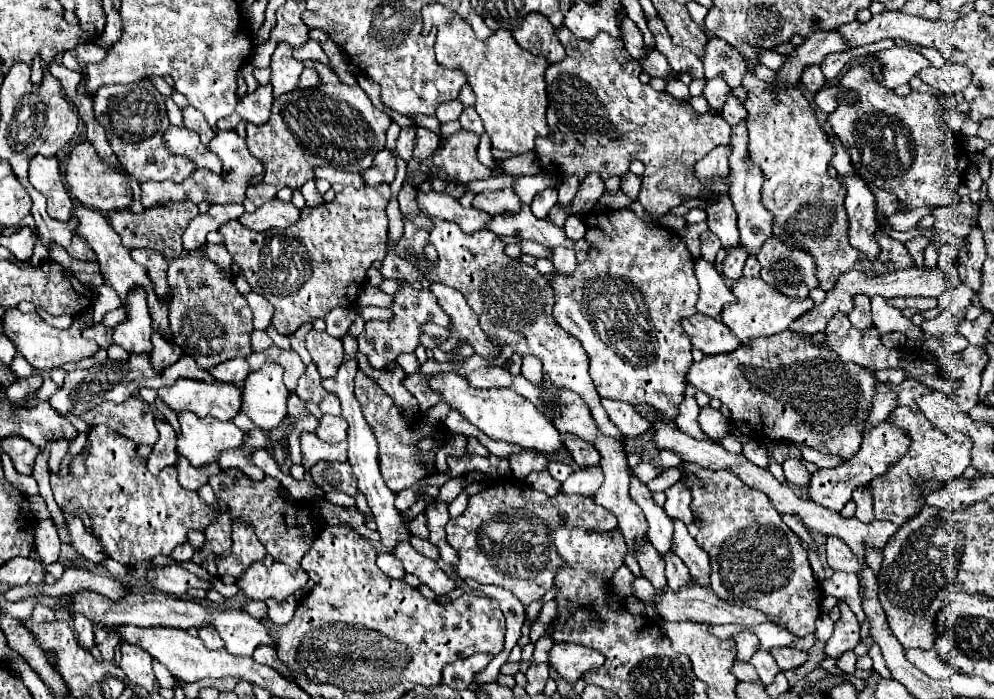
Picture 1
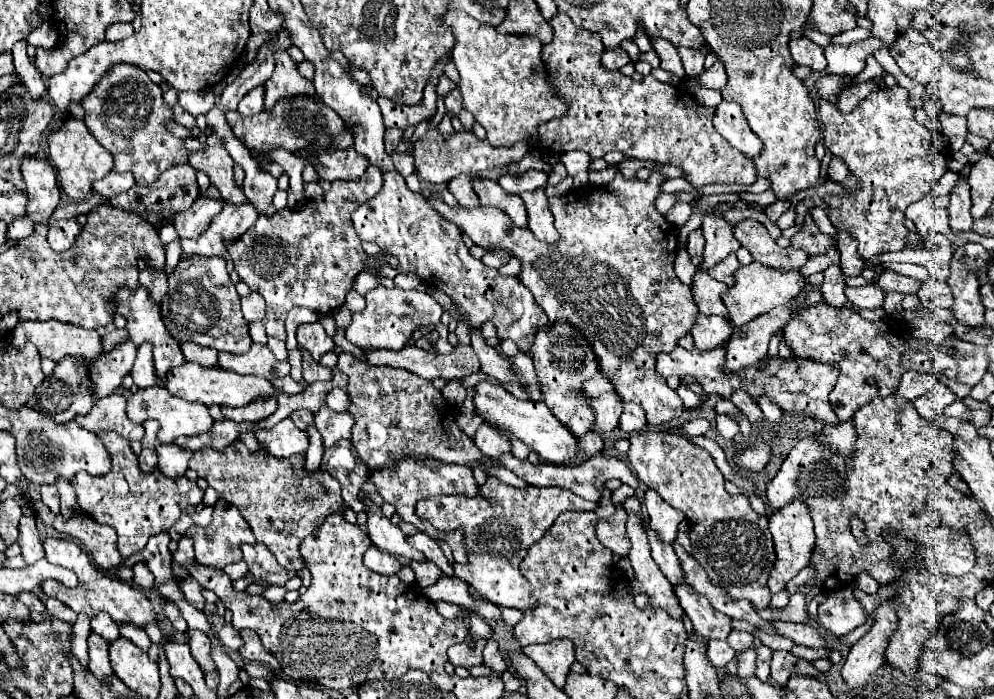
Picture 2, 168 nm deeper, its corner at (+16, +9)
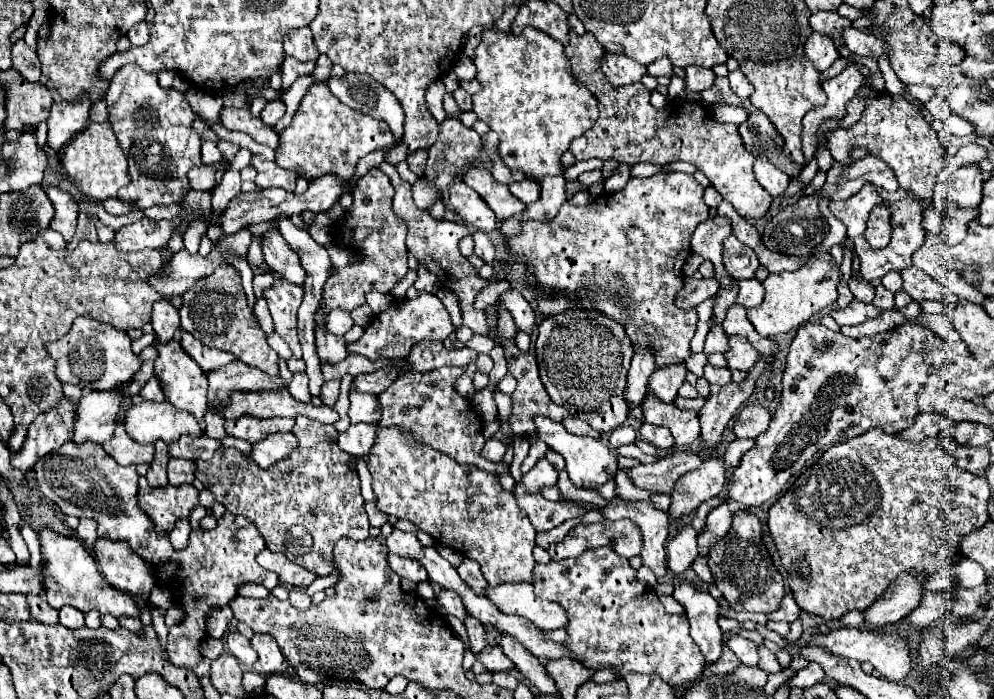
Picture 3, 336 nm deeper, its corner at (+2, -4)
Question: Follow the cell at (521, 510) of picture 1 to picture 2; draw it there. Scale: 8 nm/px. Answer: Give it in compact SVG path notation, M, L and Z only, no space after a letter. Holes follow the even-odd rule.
M488 479L476 497L466 495L440 495L422 499L416 505L416 515L424 521L428 521L434 529L450 533L450 531L464 531L464 545L468 551L468 563L458 565L454 563L454 575L468 585L476 587L482 595L486 595L490 601L514 607L514 609L528 609L534 607L534 599L528 587L528 581L520 573L520 561L524 559L530 545L534 545L548 525L564 513L564 511L596 511L598 503L582 501L574 497L570 491L558 489L558 487L512 487L498 483L496 479Z

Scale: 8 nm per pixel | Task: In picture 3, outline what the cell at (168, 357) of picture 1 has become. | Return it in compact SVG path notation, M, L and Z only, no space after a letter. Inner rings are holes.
M150 378L150 380L146 382L146 386L140 390L140 396L142 396L144 400L166 402L166 398L164 398L164 394L162 394L162 388L160 388L160 384L158 384L156 378Z

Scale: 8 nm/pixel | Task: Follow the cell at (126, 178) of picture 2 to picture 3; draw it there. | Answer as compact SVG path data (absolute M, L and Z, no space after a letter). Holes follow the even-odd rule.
M108 198L108 200L104 200L104 210L106 210L108 214L114 214L114 216L128 214L132 208L134 208L132 204L122 204L122 202L116 200L116 198Z

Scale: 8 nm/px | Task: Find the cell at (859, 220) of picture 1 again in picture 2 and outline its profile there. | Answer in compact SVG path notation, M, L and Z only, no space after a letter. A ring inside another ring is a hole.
M836 227L836 239L838 239L838 251L840 251L840 267L844 275L860 275L864 269L864 261L858 255L856 241L850 233Z

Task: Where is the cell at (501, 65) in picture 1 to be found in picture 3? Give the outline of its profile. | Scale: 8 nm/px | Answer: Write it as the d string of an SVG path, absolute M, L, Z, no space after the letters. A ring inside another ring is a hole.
M526 26L518 36L512 32L486 30L476 48L474 64L482 90L474 94L474 112L490 130L500 136L500 158L512 168L524 172L528 180L540 186L540 200L522 214L500 220L500 234L512 238L522 233L521 222L550 222L566 202L566 178L560 156L568 150L572 138L582 136L598 120L598 102L588 88L572 76L564 46L548 34Z

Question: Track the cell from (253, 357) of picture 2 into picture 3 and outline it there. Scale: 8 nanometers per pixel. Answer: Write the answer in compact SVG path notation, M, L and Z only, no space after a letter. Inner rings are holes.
M230 362L222 368L206 372L208 378L208 408L224 410L230 404L234 392L258 392L282 388L282 378L272 380L262 370L246 366L242 362Z

